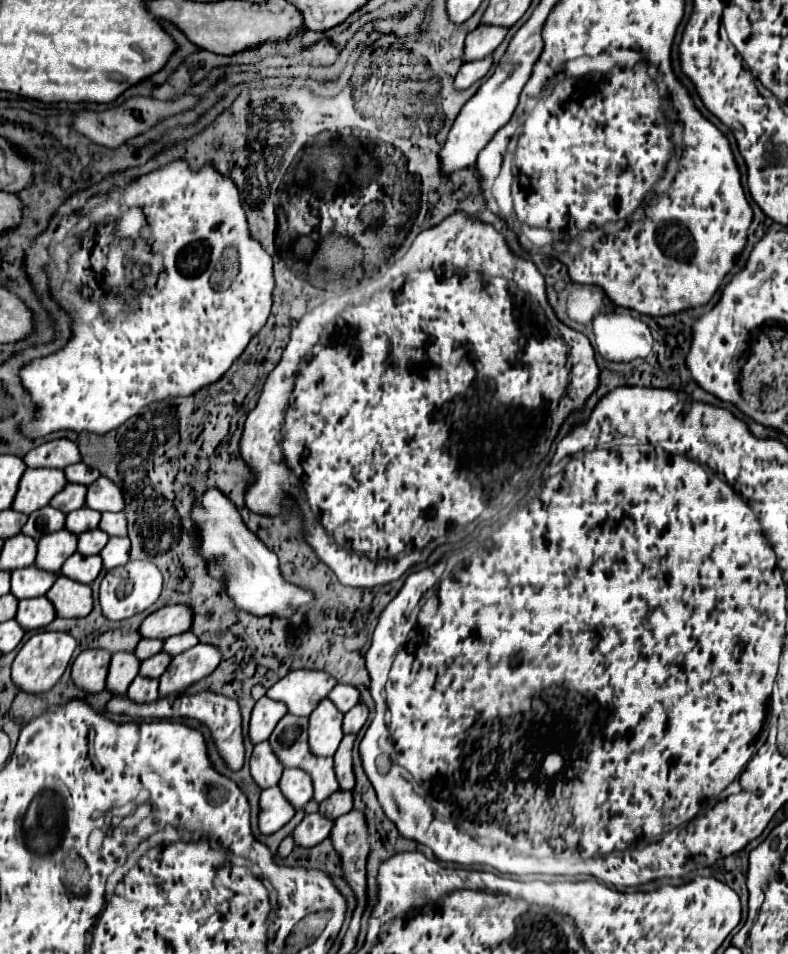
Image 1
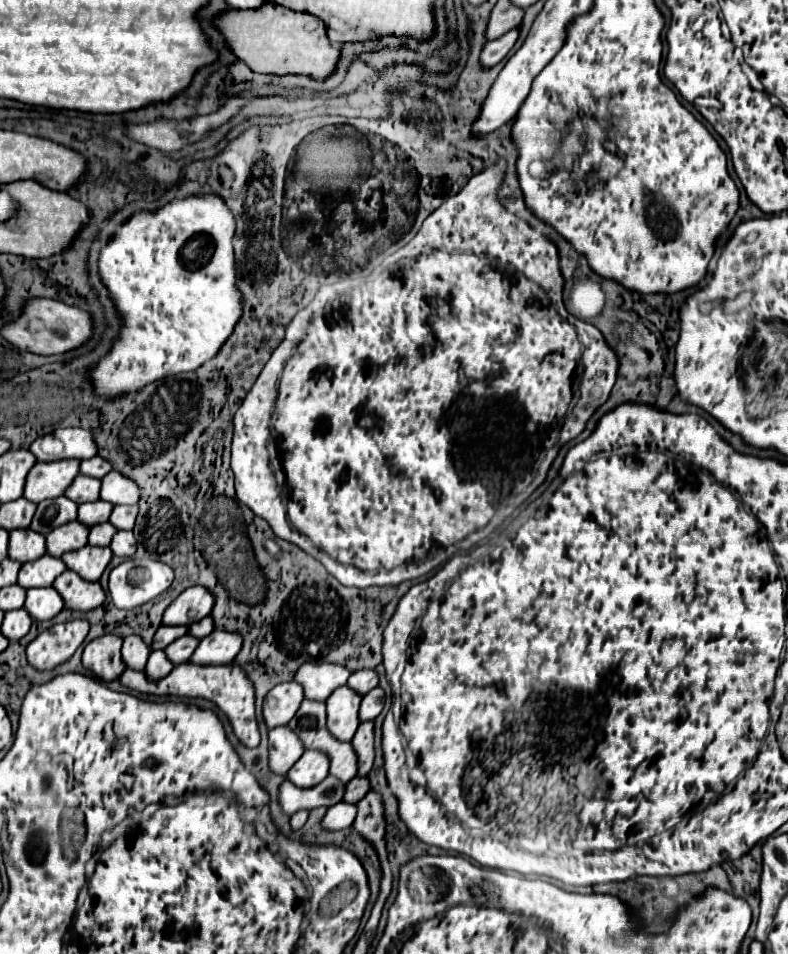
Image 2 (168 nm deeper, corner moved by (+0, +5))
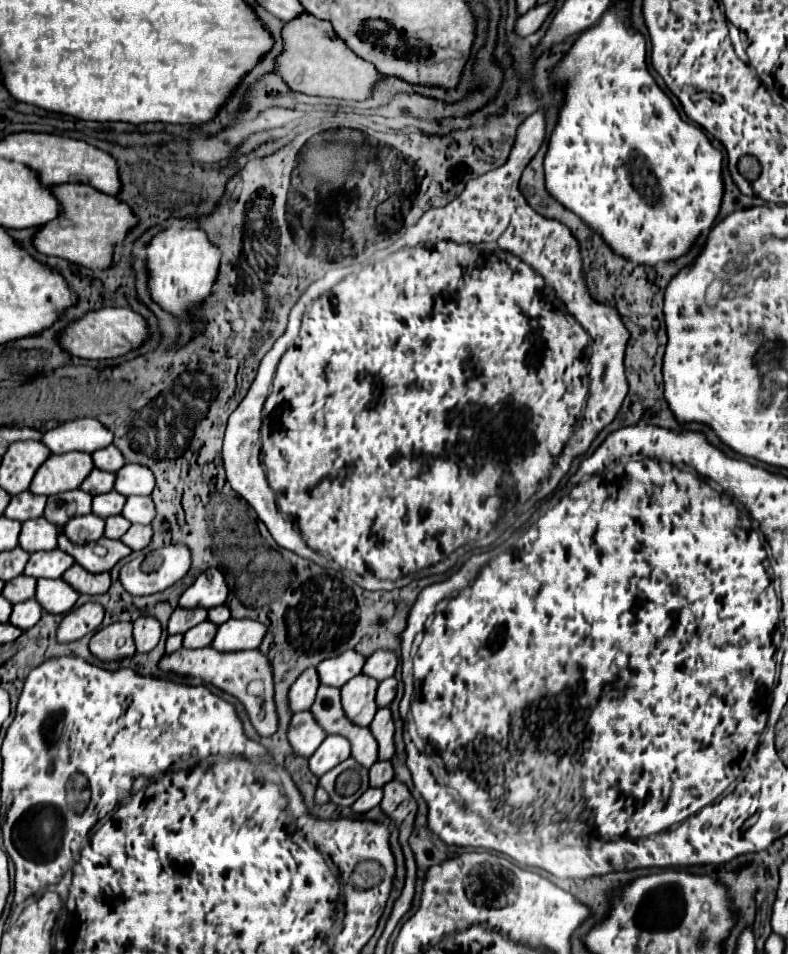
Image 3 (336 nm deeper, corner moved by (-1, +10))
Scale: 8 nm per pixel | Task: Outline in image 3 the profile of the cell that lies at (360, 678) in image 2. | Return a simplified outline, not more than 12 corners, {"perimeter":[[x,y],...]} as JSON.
{"perimeter":[[392,652],[366,658],[362,674],[382,682],[394,674]]}

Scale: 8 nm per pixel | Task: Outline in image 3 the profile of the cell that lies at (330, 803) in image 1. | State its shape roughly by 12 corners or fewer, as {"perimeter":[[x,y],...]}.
{"perimeter":[[376,762],[368,772],[370,788],[392,780],[392,764]]}

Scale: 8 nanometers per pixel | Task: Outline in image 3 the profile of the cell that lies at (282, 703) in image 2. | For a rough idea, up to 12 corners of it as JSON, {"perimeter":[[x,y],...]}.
{"perimeter":[[304,670],[288,690],[290,712],[310,710],[316,670]]}

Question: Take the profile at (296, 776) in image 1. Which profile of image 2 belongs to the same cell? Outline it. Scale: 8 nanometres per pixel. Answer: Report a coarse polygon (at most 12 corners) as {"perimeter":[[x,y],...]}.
{"perimeter":[[307,749],[287,775],[313,787],[329,775],[329,757]]}

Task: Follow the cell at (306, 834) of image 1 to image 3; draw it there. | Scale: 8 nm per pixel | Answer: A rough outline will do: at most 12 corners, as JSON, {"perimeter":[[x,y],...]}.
{"perimeter":[[368,788],[350,808],[364,814],[380,804],[380,788]]}

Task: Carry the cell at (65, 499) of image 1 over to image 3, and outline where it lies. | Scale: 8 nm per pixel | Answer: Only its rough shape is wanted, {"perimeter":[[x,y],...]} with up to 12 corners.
{"perimeter":[[94,468],[80,484],[92,496],[114,486],[114,474]]}

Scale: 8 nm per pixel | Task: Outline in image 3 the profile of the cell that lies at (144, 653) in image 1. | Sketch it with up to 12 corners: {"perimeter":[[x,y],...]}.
{"perimeter":[[176,608],[168,634],[184,634],[204,622],[204,608]]}

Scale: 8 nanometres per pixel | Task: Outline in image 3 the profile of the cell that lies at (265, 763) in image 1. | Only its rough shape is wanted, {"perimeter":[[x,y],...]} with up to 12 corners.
{"perimeter":[[308,710],[292,716],[288,742],[296,756],[312,756],[326,732]]}

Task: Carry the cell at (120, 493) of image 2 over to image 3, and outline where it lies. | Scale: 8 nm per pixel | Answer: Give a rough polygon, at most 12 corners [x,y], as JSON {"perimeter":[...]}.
{"perimeter":[[124,464],[114,490],[122,496],[148,496],[154,476],[146,466]]}

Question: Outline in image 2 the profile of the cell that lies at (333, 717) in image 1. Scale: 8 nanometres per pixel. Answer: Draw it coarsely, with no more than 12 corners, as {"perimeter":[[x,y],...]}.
{"perimeter":[[343,685],[327,703],[327,727],[351,741],[363,695]]}

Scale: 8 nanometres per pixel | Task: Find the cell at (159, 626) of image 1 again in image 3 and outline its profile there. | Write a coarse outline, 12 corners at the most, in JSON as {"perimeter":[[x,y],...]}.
{"perimeter":[[218,568],[202,572],[180,596],[180,608],[214,608],[228,586]]}

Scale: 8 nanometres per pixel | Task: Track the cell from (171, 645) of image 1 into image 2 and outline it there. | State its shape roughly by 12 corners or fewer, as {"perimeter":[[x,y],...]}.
{"perimeter":[[205,617],[189,627],[197,639],[213,631],[211,617]]}

